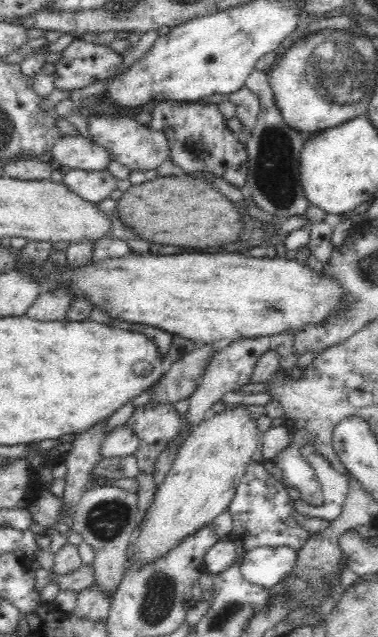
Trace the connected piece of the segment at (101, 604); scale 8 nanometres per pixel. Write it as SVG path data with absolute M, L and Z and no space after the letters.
M91 583L78 593L74 612L81 618L106 621L112 604L112 596L112 591L106 593L102 591L98 583Z

